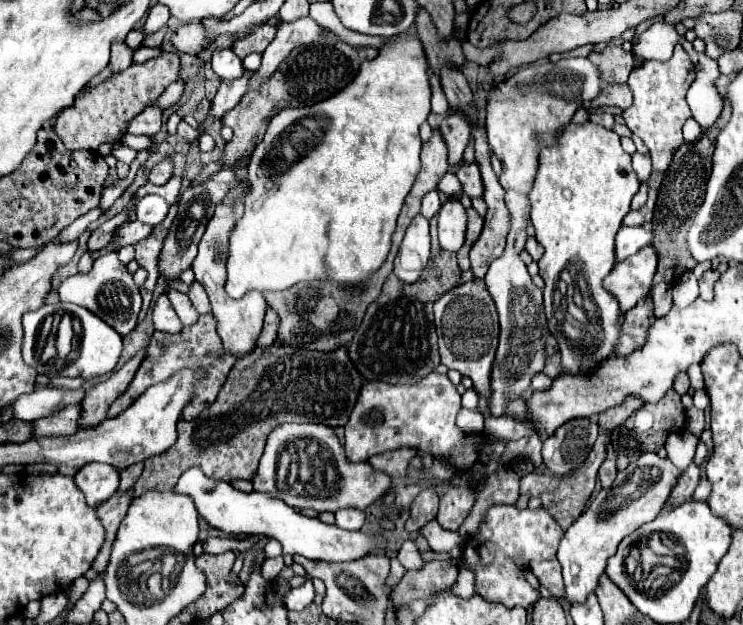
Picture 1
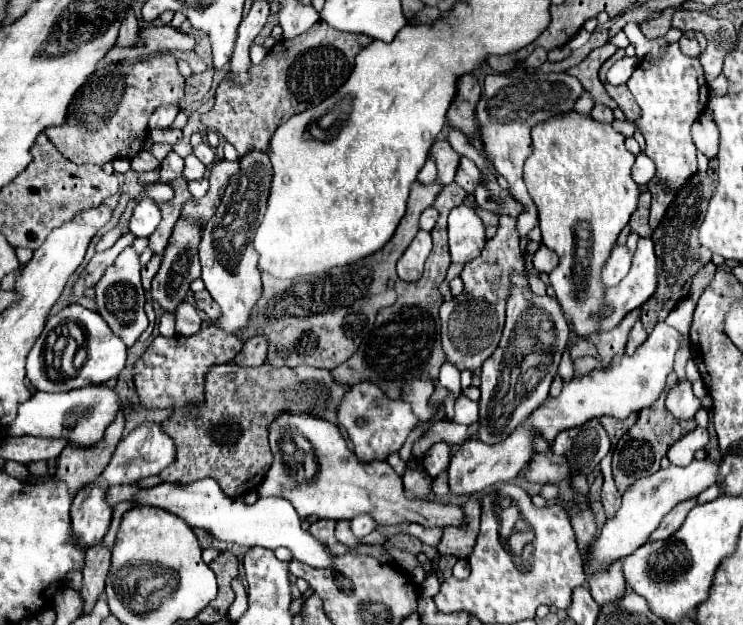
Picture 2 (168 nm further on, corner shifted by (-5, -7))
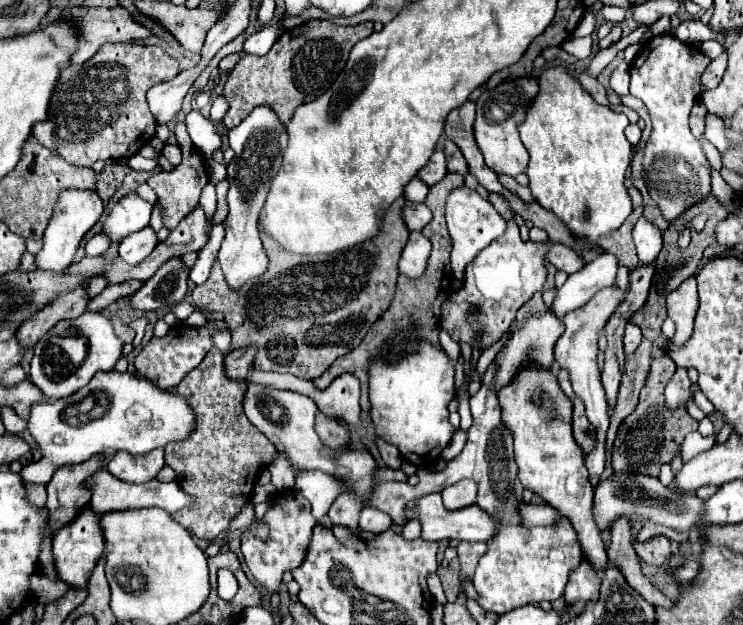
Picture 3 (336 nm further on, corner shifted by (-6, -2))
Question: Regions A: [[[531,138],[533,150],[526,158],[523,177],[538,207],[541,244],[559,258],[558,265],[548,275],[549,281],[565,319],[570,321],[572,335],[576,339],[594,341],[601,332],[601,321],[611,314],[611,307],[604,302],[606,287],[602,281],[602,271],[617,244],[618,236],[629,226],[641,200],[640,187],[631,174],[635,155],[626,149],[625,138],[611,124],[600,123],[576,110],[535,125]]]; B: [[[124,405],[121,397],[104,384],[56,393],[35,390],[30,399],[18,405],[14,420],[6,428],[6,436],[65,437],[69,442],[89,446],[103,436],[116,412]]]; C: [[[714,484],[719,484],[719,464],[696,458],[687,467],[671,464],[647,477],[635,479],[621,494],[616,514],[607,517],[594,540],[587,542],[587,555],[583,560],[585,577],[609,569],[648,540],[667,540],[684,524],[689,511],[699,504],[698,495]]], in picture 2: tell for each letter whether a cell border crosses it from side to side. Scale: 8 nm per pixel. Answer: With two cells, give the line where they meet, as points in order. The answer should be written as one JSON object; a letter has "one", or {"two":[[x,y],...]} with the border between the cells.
{"A":"one","B":"one","C":{"two":[[696,497],[692,496],[678,502],[661,519],[657,527],[649,535],[649,539]]}}

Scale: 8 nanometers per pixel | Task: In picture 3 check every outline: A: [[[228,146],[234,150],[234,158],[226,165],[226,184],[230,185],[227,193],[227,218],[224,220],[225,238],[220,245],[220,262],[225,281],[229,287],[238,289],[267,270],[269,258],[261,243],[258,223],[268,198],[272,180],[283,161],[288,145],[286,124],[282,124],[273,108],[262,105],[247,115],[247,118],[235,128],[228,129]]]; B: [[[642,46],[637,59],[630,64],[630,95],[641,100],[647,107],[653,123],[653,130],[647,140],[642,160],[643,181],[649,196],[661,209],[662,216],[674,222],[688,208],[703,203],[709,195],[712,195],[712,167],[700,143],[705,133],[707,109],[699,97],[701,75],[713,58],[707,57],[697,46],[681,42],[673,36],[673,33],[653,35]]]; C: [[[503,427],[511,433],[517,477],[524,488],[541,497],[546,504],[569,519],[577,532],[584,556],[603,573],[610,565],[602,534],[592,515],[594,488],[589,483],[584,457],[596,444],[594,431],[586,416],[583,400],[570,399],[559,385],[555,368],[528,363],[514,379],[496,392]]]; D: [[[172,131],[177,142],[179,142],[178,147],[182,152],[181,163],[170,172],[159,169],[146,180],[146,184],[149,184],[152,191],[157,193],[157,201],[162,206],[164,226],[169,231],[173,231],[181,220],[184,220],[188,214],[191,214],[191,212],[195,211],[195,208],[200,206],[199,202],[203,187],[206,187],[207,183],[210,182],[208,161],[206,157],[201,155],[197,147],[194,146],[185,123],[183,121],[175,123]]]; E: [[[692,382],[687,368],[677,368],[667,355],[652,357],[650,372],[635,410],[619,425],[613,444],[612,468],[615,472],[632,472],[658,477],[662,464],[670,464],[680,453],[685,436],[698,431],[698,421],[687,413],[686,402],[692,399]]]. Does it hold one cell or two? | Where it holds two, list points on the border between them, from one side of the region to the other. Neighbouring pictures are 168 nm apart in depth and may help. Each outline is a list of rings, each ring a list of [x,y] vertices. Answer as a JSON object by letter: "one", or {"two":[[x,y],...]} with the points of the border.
{"A":"one","B":{"two":[[698,97],[690,108],[688,125],[690,132],[699,142]]},"C":{"two":[[572,399],[571,429],[574,440],[584,454]]},"D":"one","E":{"two":[[677,368],[664,388],[665,403],[672,408],[676,408],[680,404],[685,405]]}}

